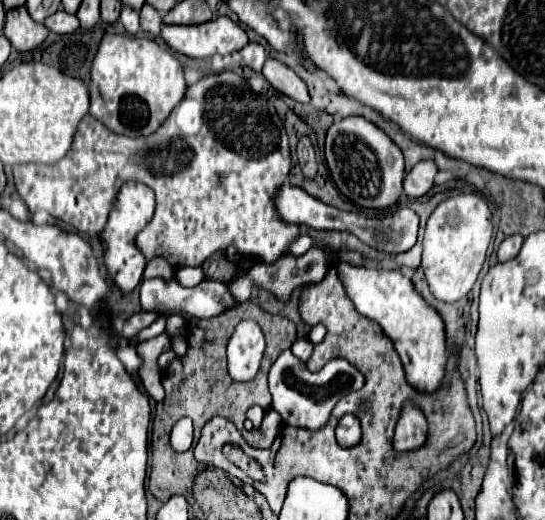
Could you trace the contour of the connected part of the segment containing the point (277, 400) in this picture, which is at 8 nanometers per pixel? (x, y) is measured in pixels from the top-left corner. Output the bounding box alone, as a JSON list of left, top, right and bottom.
[268,349,364,431]

